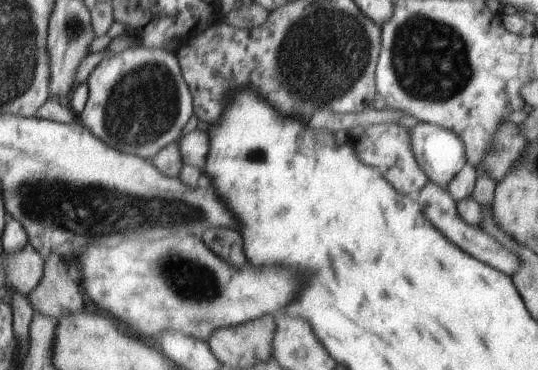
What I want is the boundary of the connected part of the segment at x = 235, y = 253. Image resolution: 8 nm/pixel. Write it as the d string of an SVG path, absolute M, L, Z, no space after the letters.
M209 228L202 234L201 239L205 244L209 244L209 248L213 248L213 252L217 252L219 256L225 256L225 260L229 260L229 264L233 266L243 266L245 264L245 252L243 252L243 236L239 234L239 230L231 230L231 228Z

